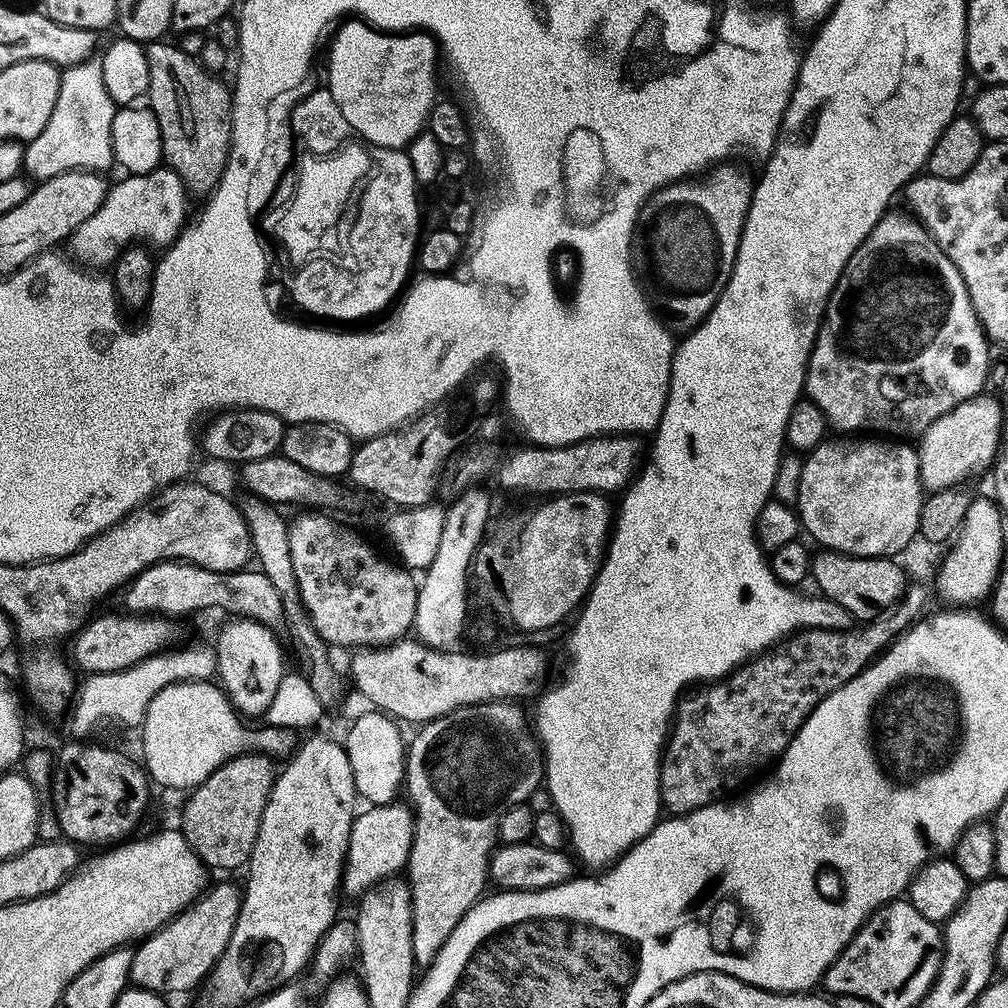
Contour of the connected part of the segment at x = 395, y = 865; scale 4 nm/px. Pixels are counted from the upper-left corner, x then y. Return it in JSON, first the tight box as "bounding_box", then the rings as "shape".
{"bounding_box":[342,802,415,898],"shape":[[[404,802],[368,806],[355,817],[350,830],[348,852],[345,854],[342,892],[359,898],[379,880],[395,877],[405,867],[414,838],[415,816]]]}

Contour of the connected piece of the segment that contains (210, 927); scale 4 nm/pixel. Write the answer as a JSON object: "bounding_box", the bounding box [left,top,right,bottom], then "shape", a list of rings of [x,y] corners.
{"bounding_box":[129,880,242,996],"shape":[[[228,880],[222,881],[221,884],[214,884],[201,895],[199,900],[192,901],[173,920],[167,920],[159,930],[152,932],[143,942],[135,945],[129,976],[129,981],[135,987],[166,996],[186,992],[194,987],[197,989],[212,971],[213,966],[222,958],[223,951],[226,950],[227,942],[234,931],[235,919],[238,918],[242,888],[239,883],[231,884]]]}

